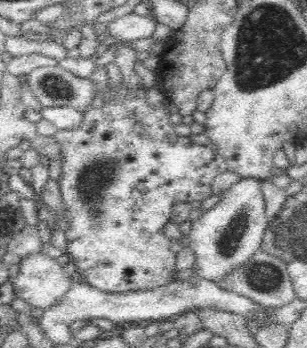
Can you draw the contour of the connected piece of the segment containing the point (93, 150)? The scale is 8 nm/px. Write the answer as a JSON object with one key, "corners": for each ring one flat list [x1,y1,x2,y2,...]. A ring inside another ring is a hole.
{"corners":[[143,79,135,87,131,87,131,85,125,87,125,83,123,83,119,89,113,89,111,83,107,83,105,93,97,93,95,103,83,113,83,123,77,129,61,129,61,131,55,133,55,141,61,145,61,157,63,157,63,163,61,163,59,171,55,173,55,177,57,177,57,183,59,183,59,191,61,191,63,217,71,227,65,233,67,235,69,259,75,261,77,273,81,273,91,287,95,287,103,293,109,293,109,295,125,295,125,293,135,293,135,291,155,291,155,289,165,287,167,283,173,281,173,271,177,267,177,255,169,249,171,241,163,235,163,227,167,223,171,223,173,205,175,203,195,203,195,201,203,203,207,197,215,195,213,187,211,187,213,179,217,175,229,171,227,163,225,163,225,157,219,155,217,149,213,149,211,145,195,145,195,143,191,143,189,137,179,137,175,133,175,127,169,123,171,113,165,109,165,103,159,105,159,107,149,107,147,105,147,93,149,93,149,89,147,89]]}

